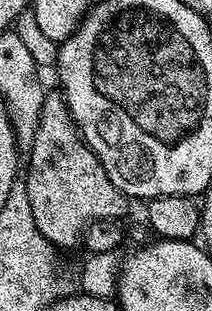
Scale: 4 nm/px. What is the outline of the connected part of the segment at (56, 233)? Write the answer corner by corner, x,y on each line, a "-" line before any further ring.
48,93
42,103
41,116
38,117
38,125
34,133
34,145
26,155
28,176
23,176
22,181
26,185
26,193
30,193
30,210
34,213
34,225
38,225
38,233
42,233
42,237
50,240
57,249
64,249
74,246
75,243
77,246
81,242
84,230
95,219
123,220
130,199
120,192
118,185
114,185
110,177
106,177
106,169
102,169
102,161
98,161
98,157
80,136
63,94
55,94

